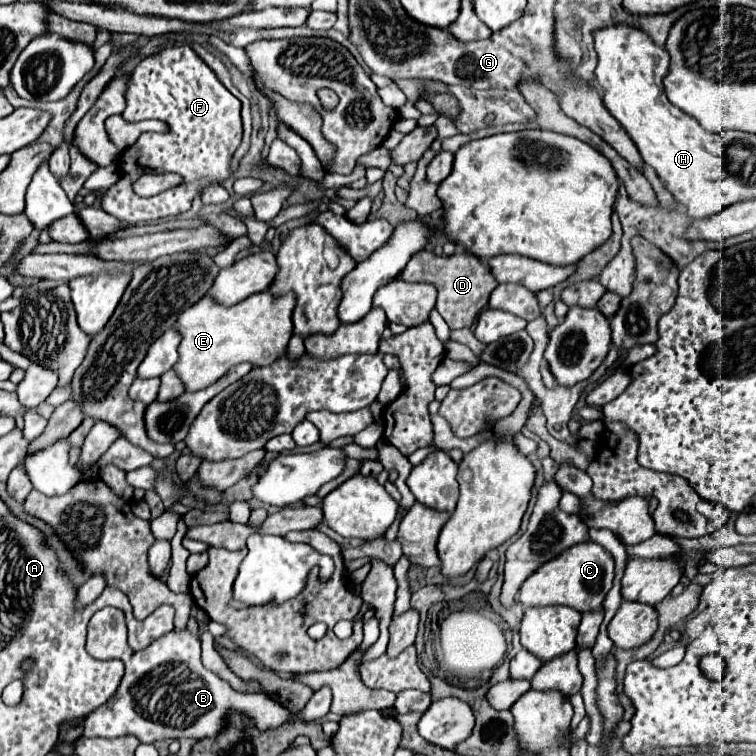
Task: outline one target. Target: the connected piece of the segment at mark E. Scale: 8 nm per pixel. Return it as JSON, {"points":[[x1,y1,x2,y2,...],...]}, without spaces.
{"points":[[261,291,231,307,219,305,213,301,213,297,207,295,183,311,175,325,183,341,179,345,179,361,173,369,185,383,185,391,199,391,209,387,233,365,269,365,279,355,283,355,293,333,293,309,295,297,291,297,291,293,287,293,287,297,271,297,269,291]]}

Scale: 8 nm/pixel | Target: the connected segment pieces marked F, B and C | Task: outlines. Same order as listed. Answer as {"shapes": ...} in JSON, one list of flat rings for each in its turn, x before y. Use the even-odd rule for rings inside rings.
{"shapes":[[[189,45,167,47,155,57,145,57,129,75,125,89,125,111,123,117,129,121,161,119,169,125,167,133,143,133,135,145,125,149,121,155,121,181,111,185,103,197,101,207,129,223,149,223,163,217,177,217,189,211,193,197,207,183,223,183,231,171,229,161,233,151,241,143,241,101,231,95,217,75,205,65,205,61],[141,173,179,173,185,183,163,191,155,197,139,197,131,185]],[[105,607,89,621,87,651,95,659,121,659,125,663,125,675,115,695,85,719,83,736,115,739,123,735,135,735,137,739,151,739,151,743,181,737,203,739,217,735,225,727,229,711,247,713,247,717,251,717,261,731,275,729,289,719,287,709,279,707,269,697,259,693,239,693,231,689,227,681,205,669,201,663,201,641,189,629,173,629,171,633,155,639,147,649,133,651,127,645,123,613,115,607]],[[585,541,583,545,573,545,565,549,559,557,543,563,519,589,519,601,525,607,545,607,545,605,569,605,581,613,593,611,603,605,607,591,613,587,615,561,609,551,605,551,595,541]]]}

